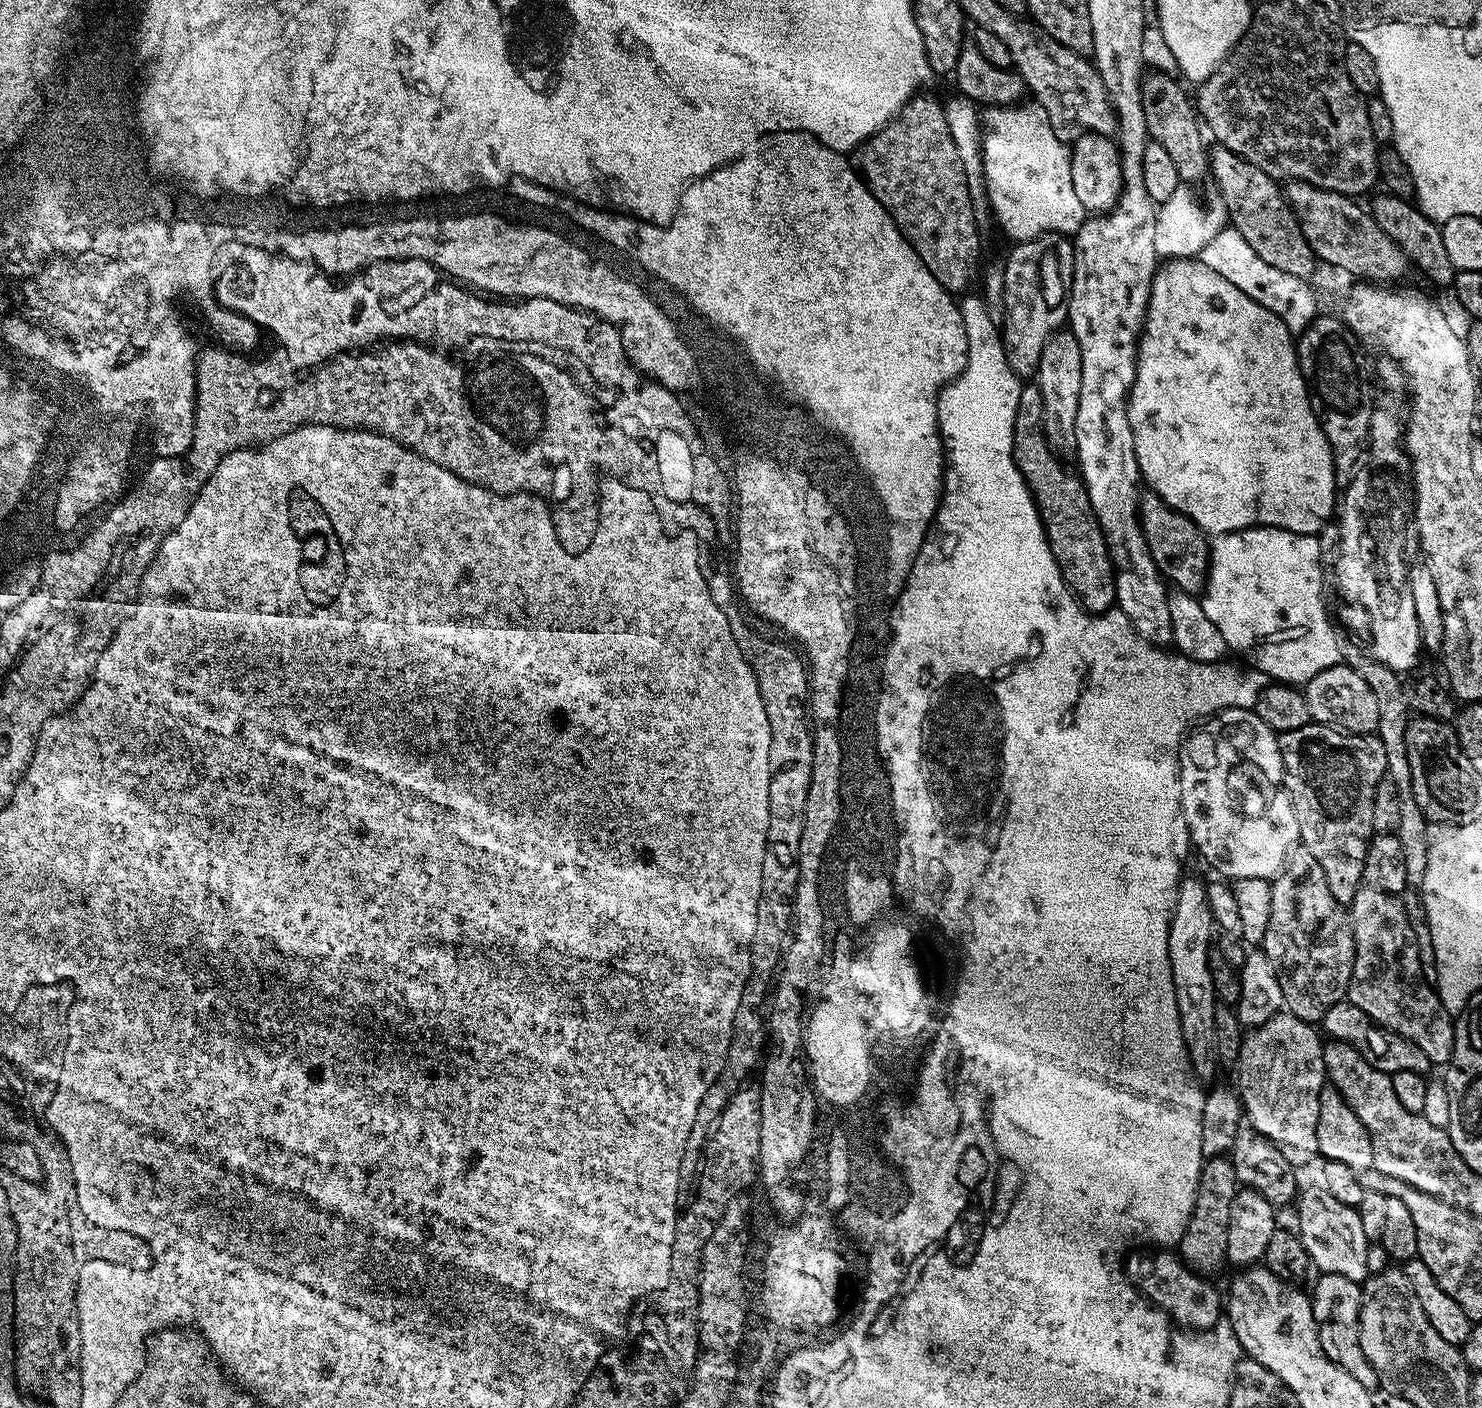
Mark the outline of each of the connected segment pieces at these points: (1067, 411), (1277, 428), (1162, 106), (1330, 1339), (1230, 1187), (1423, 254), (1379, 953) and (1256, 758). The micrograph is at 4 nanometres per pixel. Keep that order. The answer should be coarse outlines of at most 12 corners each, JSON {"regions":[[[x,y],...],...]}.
{"regions":[[[1070,330],[1048,339],[1034,383],[1048,445],[1076,451],[1082,350]],[[1157,267],[1128,395],[1201,532],[1316,536],[1332,447],[1294,335]],[[1175,75],[1141,80],[1149,137],[1181,181],[1209,173],[1210,148],[1193,97]],[[1357,1281],[1310,1288],[1322,1350],[1354,1382],[1377,1387],[1360,1345]],[[1227,1155],[1205,1159],[1178,1255],[1194,1272],[1225,1267],[1238,1191]],[[1371,197],[1378,226],[1430,283],[1447,289],[1457,270],[1441,225],[1411,199]],[[1391,892],[1352,899],[1347,1003],[1446,1065],[1453,1025]],[[1189,731],[1180,801],[1221,877],[1271,881],[1300,838],[1277,733]]]}

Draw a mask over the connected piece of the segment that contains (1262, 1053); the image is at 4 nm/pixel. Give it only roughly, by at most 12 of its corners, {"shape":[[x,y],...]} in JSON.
{"shape":[[1277,1014],[1240,1047],[1243,1115],[1290,1166],[1318,1156],[1326,1088],[1311,1023]]}

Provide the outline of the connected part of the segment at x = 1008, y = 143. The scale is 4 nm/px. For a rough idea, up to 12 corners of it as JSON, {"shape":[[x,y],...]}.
{"shape":[[1032,106],[985,107],[989,204],[1012,242],[1082,209],[1071,151]]}

